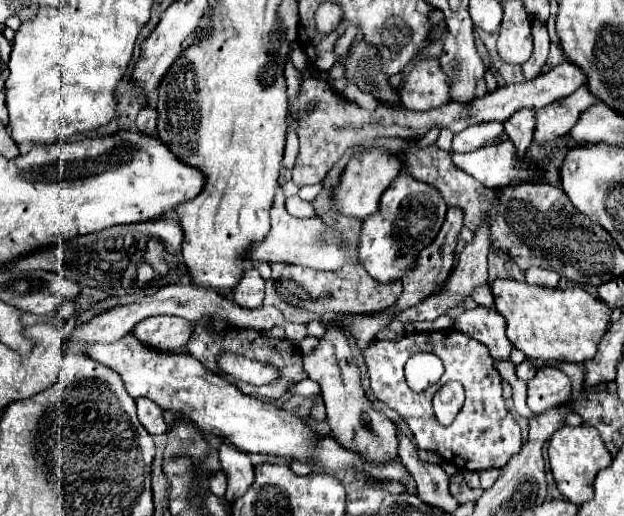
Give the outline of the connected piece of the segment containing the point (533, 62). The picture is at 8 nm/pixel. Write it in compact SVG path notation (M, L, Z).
M537 23L537 27L533 27L533 39L535 39L533 55L523 65L525 81L531 81L531 79L537 79L539 75L543 75L543 67L545 67L545 61L549 55L549 35L547 35L547 29L543 29L539 23Z

